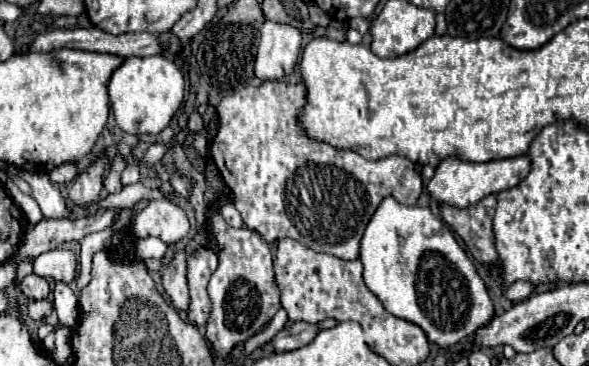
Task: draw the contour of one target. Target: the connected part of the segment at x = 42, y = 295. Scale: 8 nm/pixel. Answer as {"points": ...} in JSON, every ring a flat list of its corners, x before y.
{"points":[[34,273,26,275,20,283,20,289,22,293,28,297,28,299,46,299,50,295,50,285,44,277,38,277]]}

